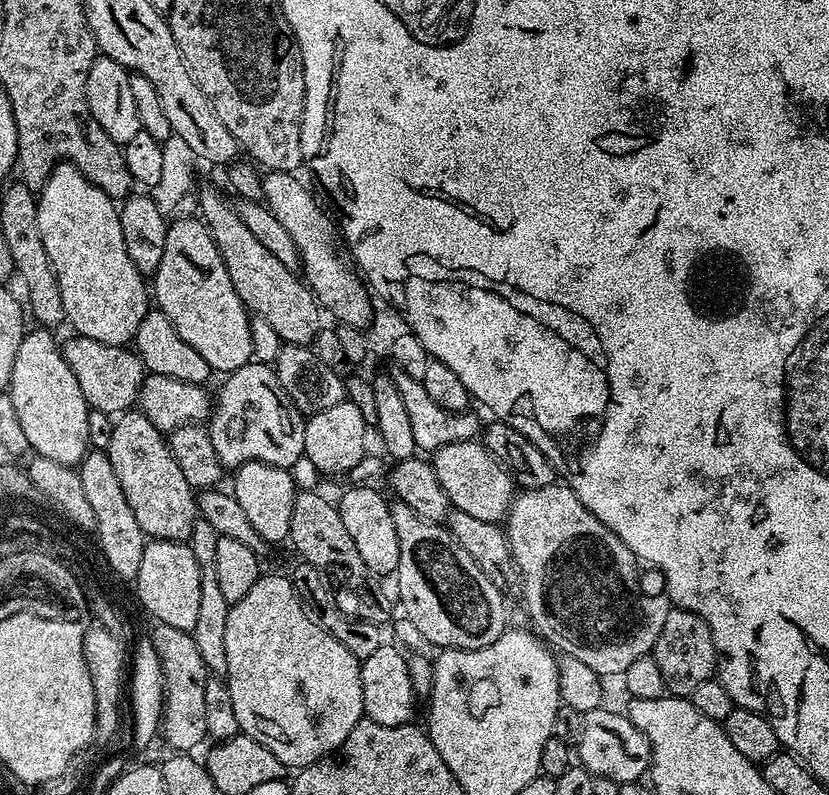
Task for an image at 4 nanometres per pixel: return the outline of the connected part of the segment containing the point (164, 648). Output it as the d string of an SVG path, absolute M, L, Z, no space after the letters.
M153 623L150 635L154 648L161 662L162 674L164 675L164 709L160 719L160 729L162 740L180 754L188 754L206 740L208 731L206 730L206 701L202 699L206 695L206 682L210 679L210 673L206 662L202 662L202 653L198 651L198 642L194 642L191 632L178 630L175 626Z

